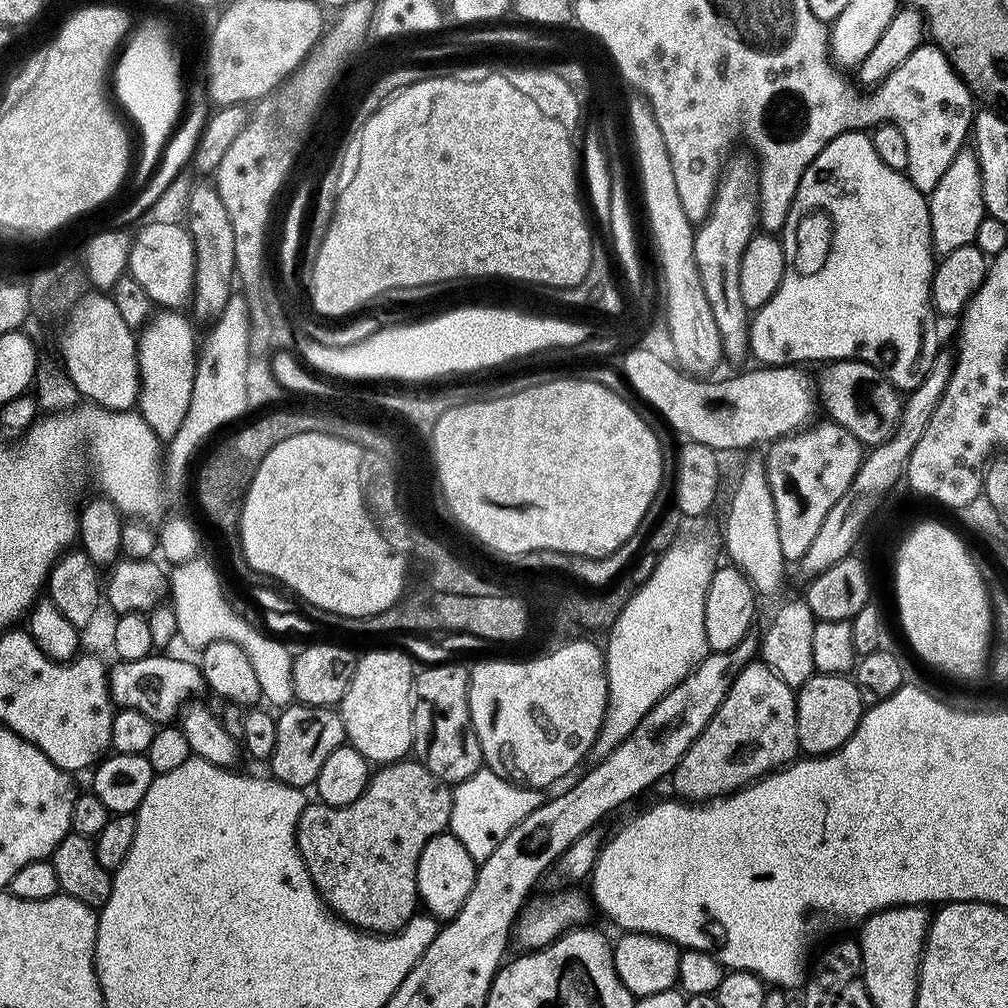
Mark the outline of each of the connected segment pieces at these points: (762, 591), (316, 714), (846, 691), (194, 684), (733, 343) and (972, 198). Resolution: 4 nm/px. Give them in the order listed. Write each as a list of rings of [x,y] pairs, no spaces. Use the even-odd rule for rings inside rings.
[[[752,460],[740,472],[740,481],[728,506],[728,517],[722,523],[722,548],[733,565],[748,577],[761,597],[772,596],[784,584],[786,561],[778,534],[774,498],[768,481],[765,461]]]
[[[293,702],[281,712],[284,713],[276,716],[278,738],[274,738],[274,750],[270,761],[271,775],[284,784],[304,790],[307,789],[307,784],[308,787],[315,785],[326,758],[330,758],[334,750],[345,747],[344,723],[335,707],[319,708]]]
[[[813,674],[796,692],[796,742],[805,757],[828,756],[837,752],[854,734],[866,706],[851,675]]]
[[[151,654],[146,657],[137,658],[134,661],[121,660],[111,665],[108,673],[108,693],[112,696],[113,705],[129,712],[142,714],[148,720],[153,720],[157,726],[167,725],[169,722],[183,713],[189,702],[205,695],[206,685],[204,676],[200,672],[199,663],[188,660],[175,660],[170,654]]]
[[[744,158],[735,160],[723,169],[712,208],[708,217],[695,229],[694,238],[694,266],[702,282],[702,294],[706,294],[706,302],[710,302],[714,322],[718,325],[725,361],[749,359],[750,356],[750,309],[742,302],[740,271],[744,251],[754,235],[752,226],[754,228],[758,220],[758,182],[753,161],[751,164]]]
[[[962,150],[950,162],[946,174],[942,174],[938,186],[927,193],[928,213],[930,214],[930,234],[932,247],[940,256],[958,250],[958,246],[973,243],[985,218],[984,199],[982,198],[982,174],[975,151]]]

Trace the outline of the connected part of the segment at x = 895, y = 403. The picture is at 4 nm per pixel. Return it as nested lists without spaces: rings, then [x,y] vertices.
[[[838,360],[827,363],[818,376],[818,398],[833,423],[850,431],[861,445],[873,448],[885,443],[897,430],[903,397],[884,375],[864,360]]]

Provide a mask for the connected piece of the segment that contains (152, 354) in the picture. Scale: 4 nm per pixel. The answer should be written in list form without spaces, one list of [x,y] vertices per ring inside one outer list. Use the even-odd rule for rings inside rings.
[[[178,310],[159,311],[148,320],[137,337],[140,395],[136,408],[153,435],[164,442],[170,441],[184,422],[195,378],[198,338],[194,336],[191,319],[184,314]]]

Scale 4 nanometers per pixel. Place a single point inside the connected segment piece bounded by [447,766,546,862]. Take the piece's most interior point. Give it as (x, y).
(485, 807)

